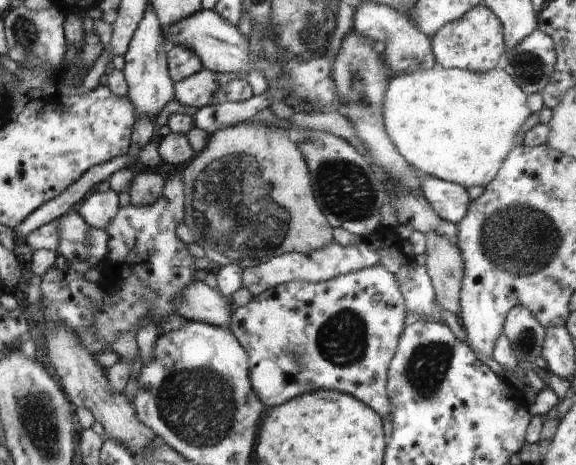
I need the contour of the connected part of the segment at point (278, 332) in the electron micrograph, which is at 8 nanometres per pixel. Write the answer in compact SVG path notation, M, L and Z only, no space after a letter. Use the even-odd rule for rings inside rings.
M375 264L337 276L336 280L282 283L253 296L244 306L233 308L229 328L249 355L254 392L267 408L280 407L297 396L324 389L355 396L384 419L390 418L392 408L386 396L386 370L405 330L407 310L396 277L385 266Z

